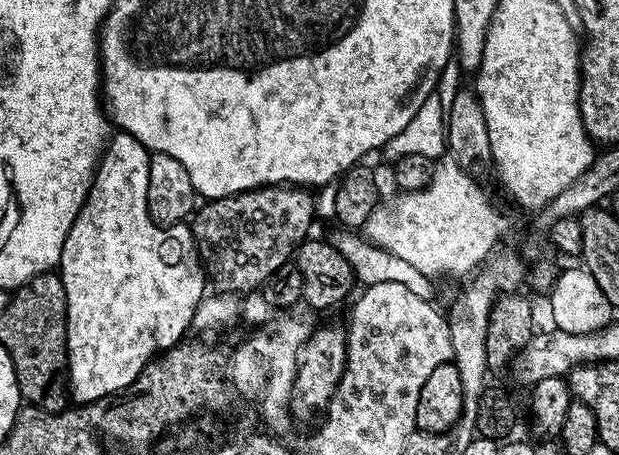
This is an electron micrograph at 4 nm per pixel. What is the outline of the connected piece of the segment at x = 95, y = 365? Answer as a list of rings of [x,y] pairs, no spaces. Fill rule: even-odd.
[[[116,133],[109,138],[101,154],[100,162],[96,164],[96,173],[92,177],[92,187],[88,191],[88,196],[84,198],[84,204],[74,221],[74,225],[70,225],[70,233],[66,237],[66,245],[62,249],[62,257],[58,264],[58,274],[66,289],[66,305],[68,306],[66,382],[71,398],[80,405],[94,403],[97,399],[107,399],[108,396],[123,391],[124,388],[134,382],[142,373],[142,369],[157,353],[176,346],[187,336],[184,334],[189,334],[194,313],[201,301],[206,298],[206,290],[204,291],[204,287],[206,288],[204,264],[200,261],[200,254],[192,236],[191,226],[187,222],[182,222],[175,223],[173,227],[161,227],[150,217],[148,198],[146,197],[148,174],[150,173],[149,158],[150,152],[148,148],[143,147],[132,135]]]

